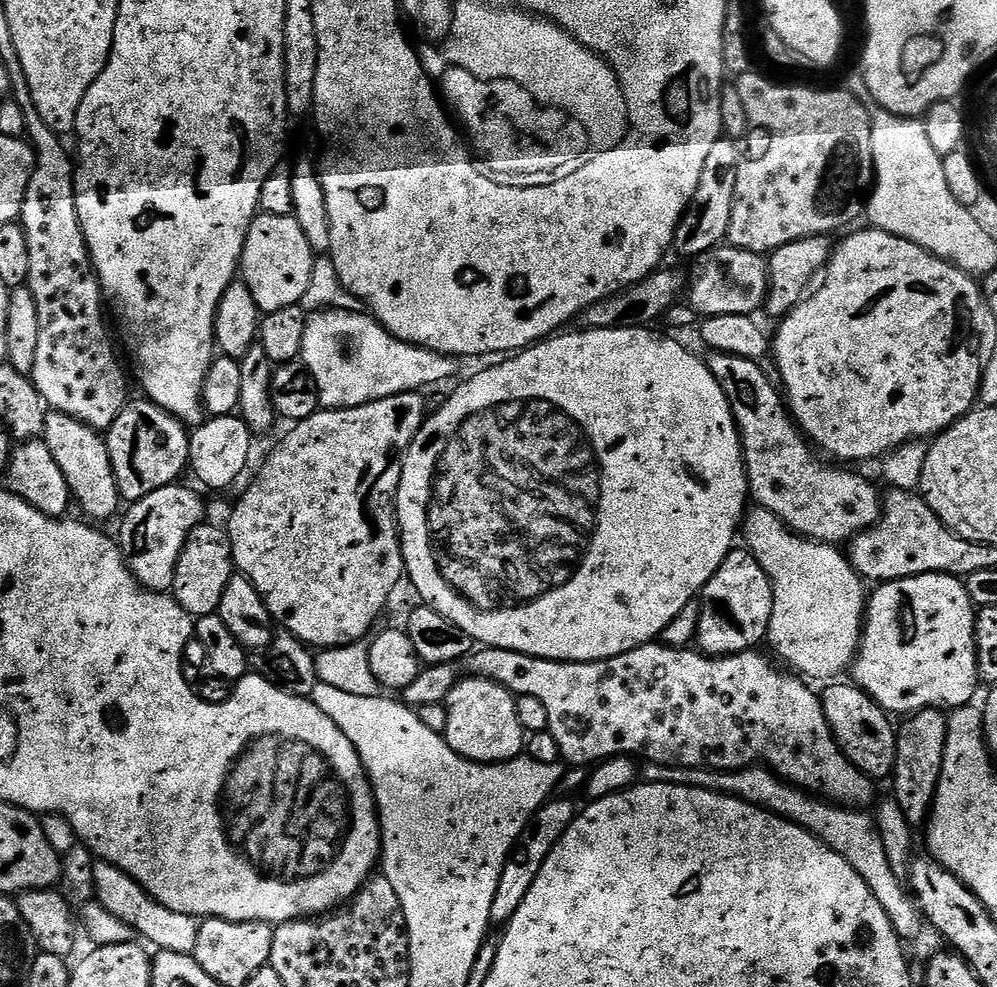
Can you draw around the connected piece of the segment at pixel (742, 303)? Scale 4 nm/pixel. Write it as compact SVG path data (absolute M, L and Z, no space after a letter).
M721 246L713 248L703 257L700 272L692 276L693 313L701 312L701 317L718 314L742 314L752 316L765 307L770 291L770 264L761 253L747 252L741 248Z

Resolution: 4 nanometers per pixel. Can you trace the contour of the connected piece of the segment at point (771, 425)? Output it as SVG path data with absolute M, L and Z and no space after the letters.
M709 351L707 355L708 369L712 371L714 378L718 378L732 407L736 429L740 432L740 445L744 451L744 469L748 471L748 491L751 499L759 507L772 513L777 521L783 522L791 531L807 539L818 540L822 544L847 545L860 532L875 526L882 513L882 492L879 492L866 477L851 472L848 469L851 467L837 466L835 463L823 464L816 457L817 449L800 431L791 412L788 411L781 389L774 380L772 385L771 378L760 369L761 365L757 361L738 358L725 352Z

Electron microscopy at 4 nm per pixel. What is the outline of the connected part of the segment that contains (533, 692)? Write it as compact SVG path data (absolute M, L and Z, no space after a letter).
M653 642L644 644L640 648L635 648L629 652L623 652L617 656L611 656L608 660L585 660L583 662L538 660L534 656L527 656L521 652L506 650L505 648L485 647L483 652L483 675L487 679L500 684L504 688L509 688L517 697L533 696L534 698L542 698L542 706L546 706L546 714L550 714L549 729L557 740L561 757L569 765L572 763L596 766L603 761L611 759L613 756L627 756L629 754L637 754L636 752L645 752L654 763L660 764L659 766L670 768L716 768L719 772L733 772L739 768L750 768L763 762L777 776L787 780L789 784L795 784L797 788L807 790L812 794L823 794L825 797L835 801L837 805L846 808L853 810L867 809L869 807L867 804L876 796L876 788L872 785L875 784L873 777L855 768L844 756L844 751L840 748L840 743L832 737L832 731L826 722L823 699L817 693L815 696L804 685L807 683L799 675L793 674L783 667L780 667L781 669L775 668L760 653L760 650L739 652L733 656L710 656L692 646L673 648L670 644Z

